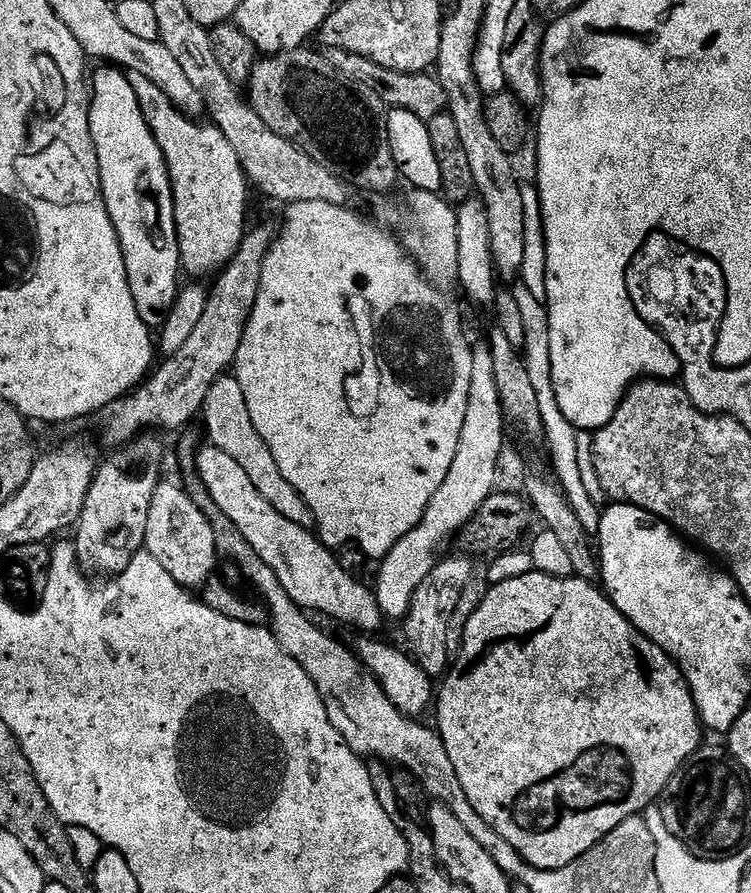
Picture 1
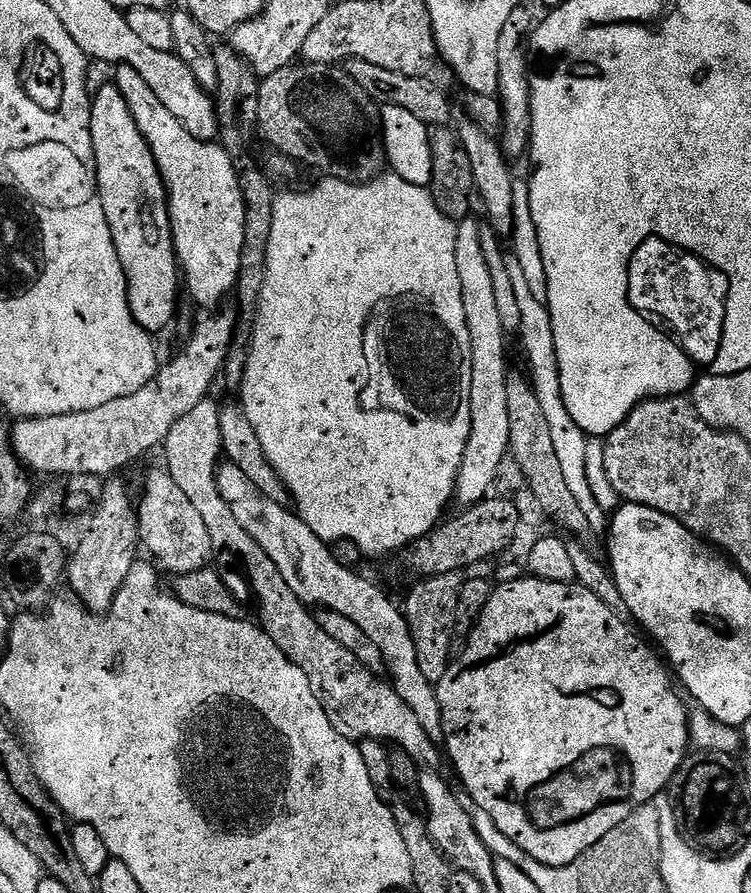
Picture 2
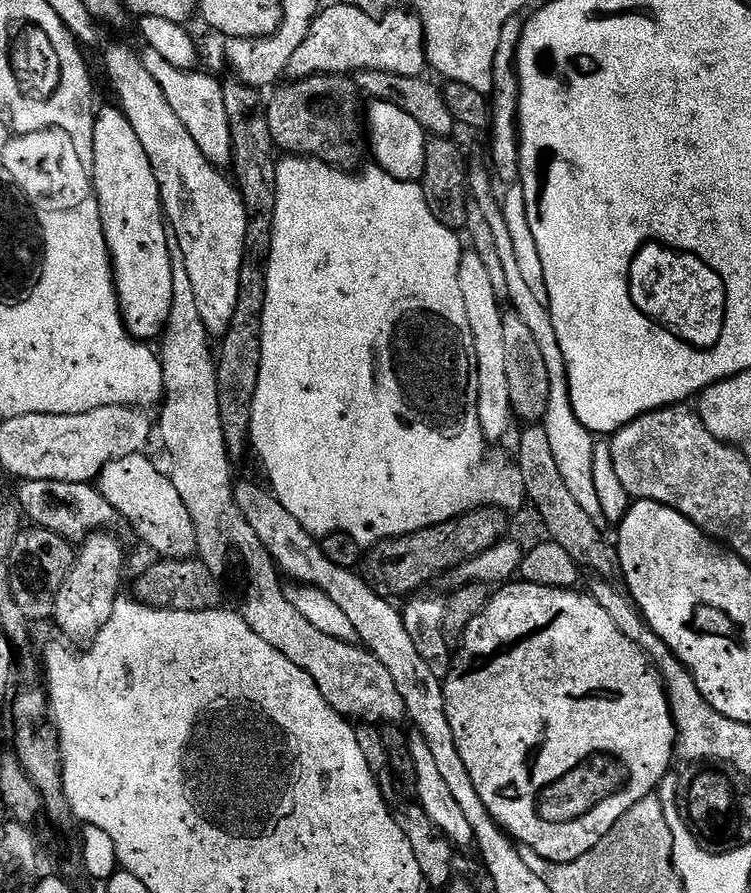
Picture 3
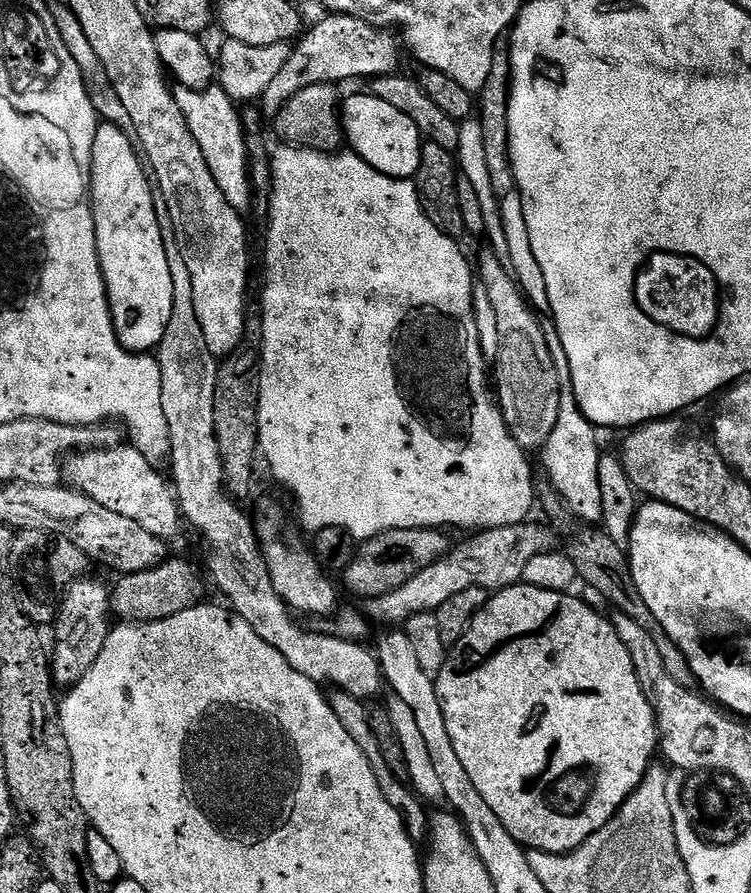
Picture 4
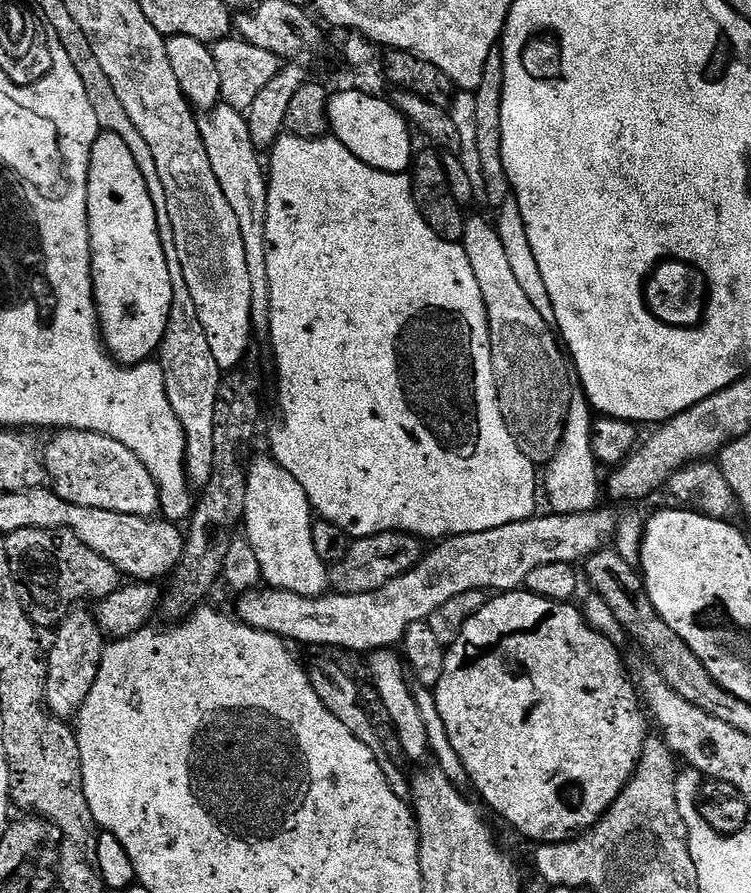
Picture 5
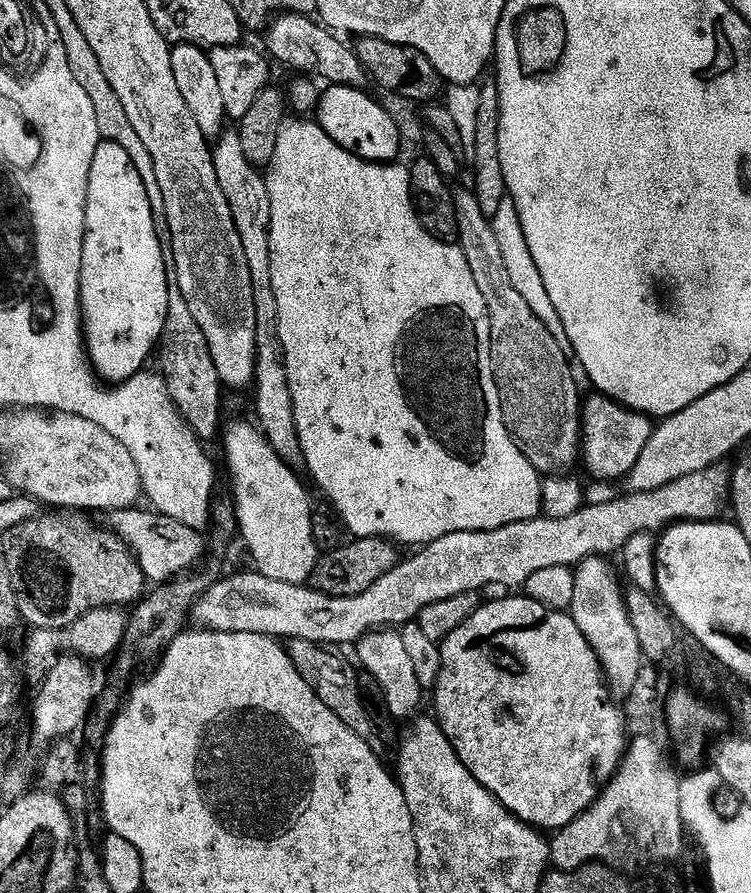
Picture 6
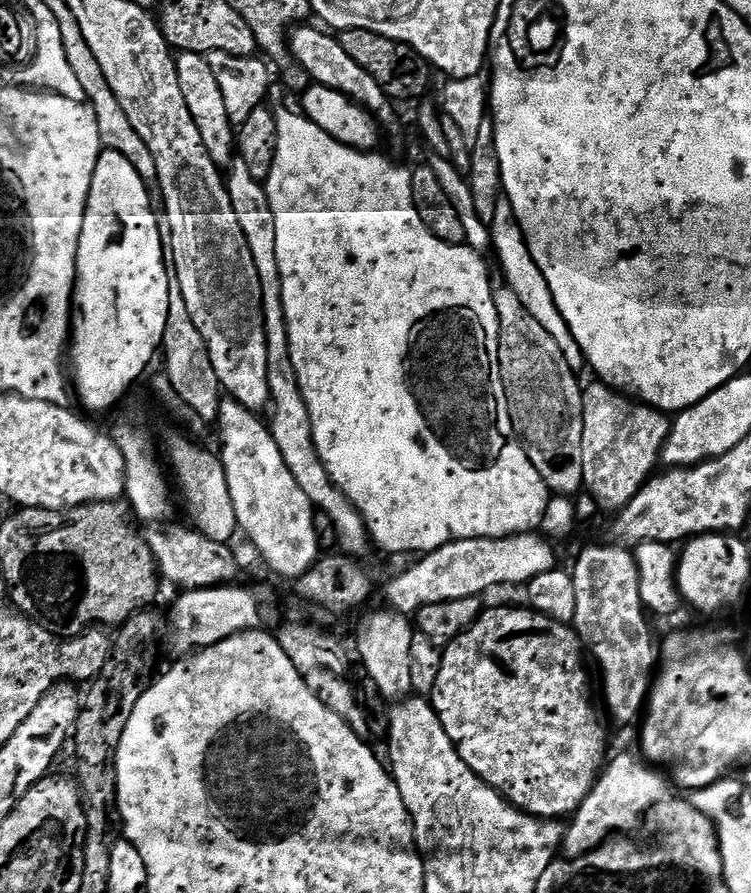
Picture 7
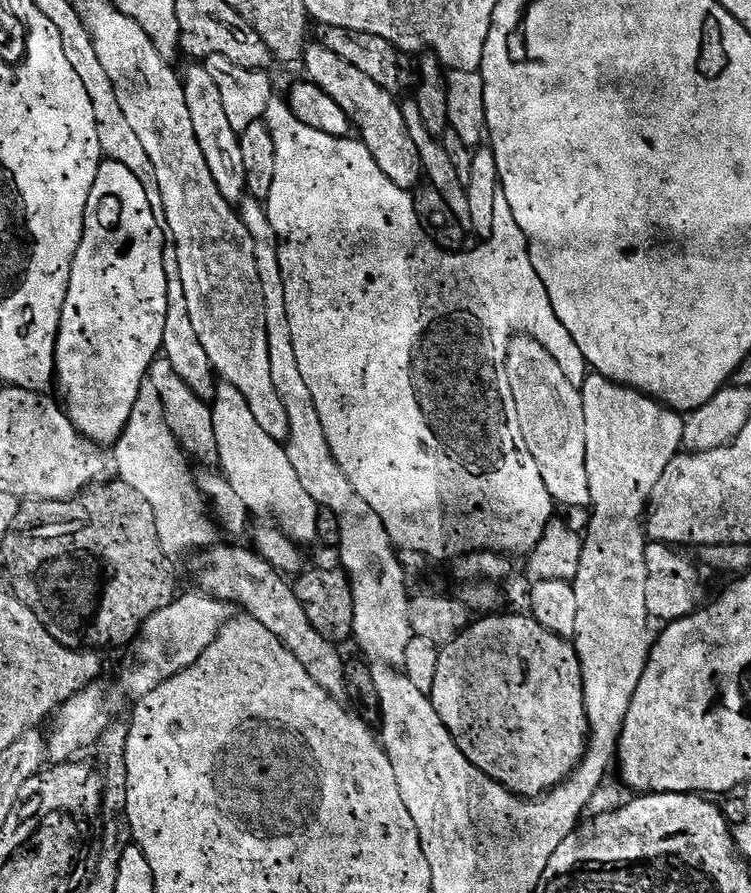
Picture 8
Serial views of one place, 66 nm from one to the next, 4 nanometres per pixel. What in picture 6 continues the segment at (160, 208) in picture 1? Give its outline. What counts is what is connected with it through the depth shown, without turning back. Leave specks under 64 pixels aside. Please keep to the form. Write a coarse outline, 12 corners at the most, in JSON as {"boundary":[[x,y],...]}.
{"boundary":[[130,154],[90,166],[86,351],[115,386],[145,371],[166,262]]}

